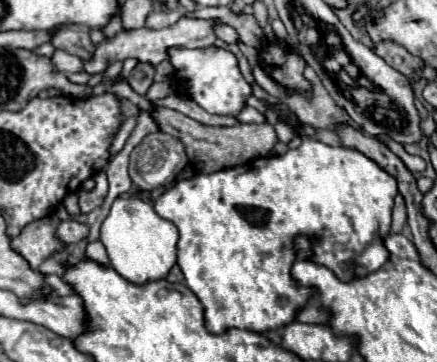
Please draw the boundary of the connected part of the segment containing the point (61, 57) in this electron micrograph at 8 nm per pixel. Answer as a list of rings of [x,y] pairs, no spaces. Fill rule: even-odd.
[[[56,50],[56,52],[54,52],[52,62],[54,62],[54,66],[56,66],[60,72],[84,72],[84,70],[82,70],[82,60],[80,60],[78,56],[66,54],[66,52],[62,52],[62,50]]]

